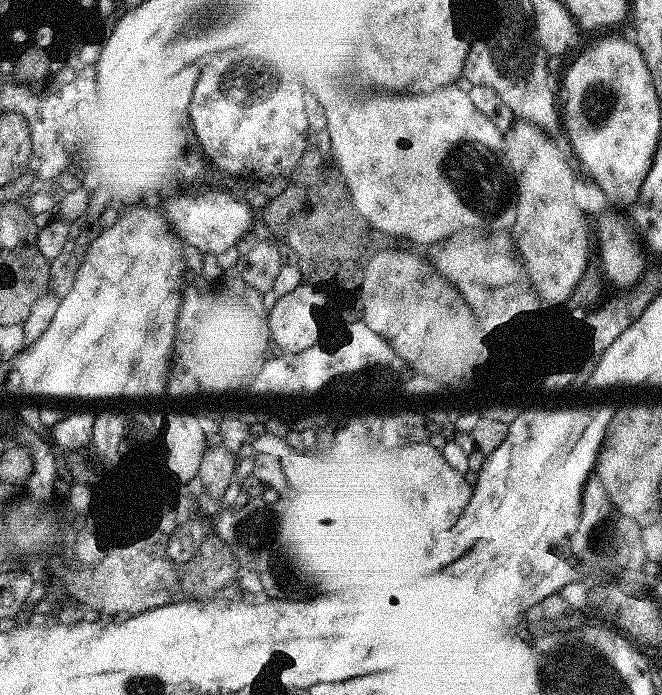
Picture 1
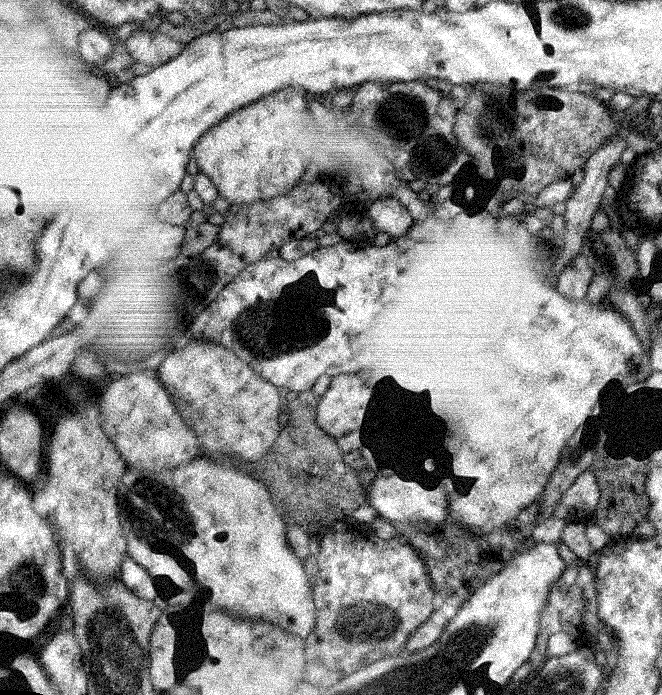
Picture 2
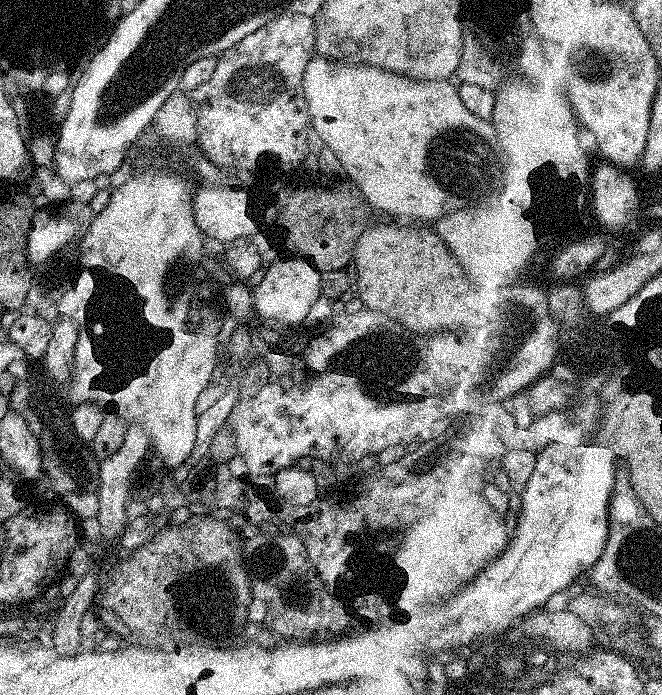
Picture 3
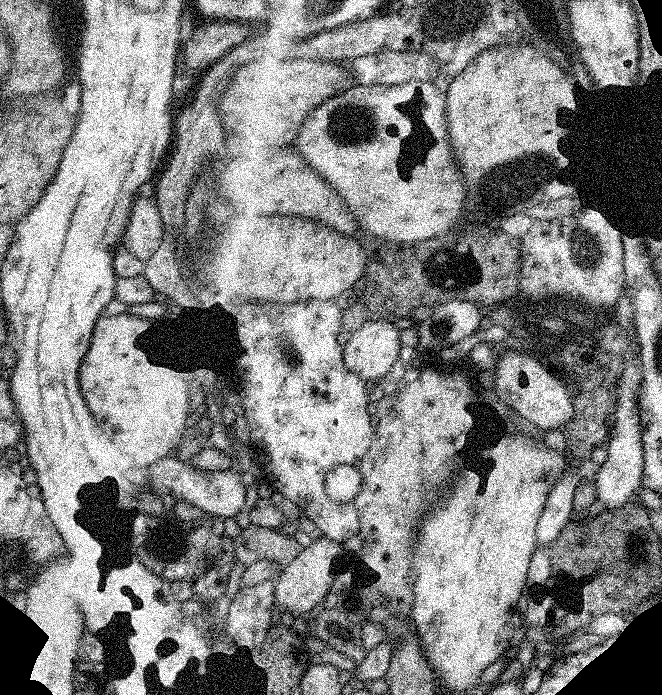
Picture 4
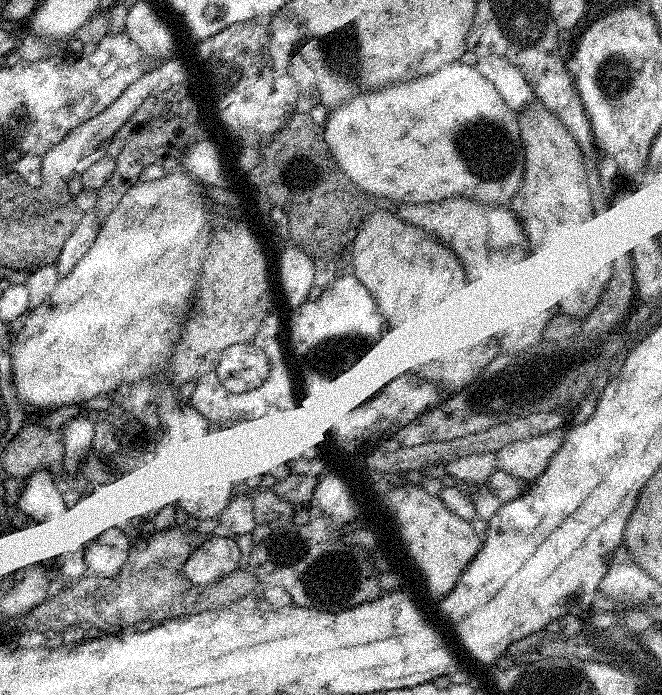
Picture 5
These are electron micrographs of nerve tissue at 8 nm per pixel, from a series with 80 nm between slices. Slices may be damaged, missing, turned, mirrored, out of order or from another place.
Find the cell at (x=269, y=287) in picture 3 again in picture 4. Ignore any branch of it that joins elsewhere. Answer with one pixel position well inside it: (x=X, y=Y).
(x=371, y=350)

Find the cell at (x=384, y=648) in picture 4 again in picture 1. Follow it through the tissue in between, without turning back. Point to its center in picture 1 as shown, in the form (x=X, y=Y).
(x=76, y=432)

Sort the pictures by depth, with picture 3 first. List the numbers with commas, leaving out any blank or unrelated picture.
3, 2, 1, 5, 4

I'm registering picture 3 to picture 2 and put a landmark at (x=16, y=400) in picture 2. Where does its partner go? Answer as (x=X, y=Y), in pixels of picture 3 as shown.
(x=625, y=253)

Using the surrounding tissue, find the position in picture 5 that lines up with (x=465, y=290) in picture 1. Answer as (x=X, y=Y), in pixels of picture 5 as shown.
(x=463, y=244)

